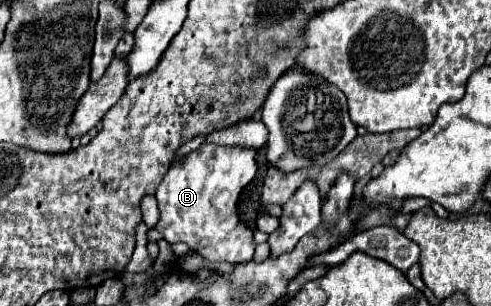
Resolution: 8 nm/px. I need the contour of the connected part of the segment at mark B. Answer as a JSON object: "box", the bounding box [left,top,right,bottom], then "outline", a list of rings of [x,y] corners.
{"box":[156,143,256,263],"outline":[[[202,143],[192,153],[180,157],[164,175],[156,199],[160,221],[156,229],[172,243],[186,243],[200,257],[218,263],[244,263],[254,257],[254,231],[240,219],[238,199],[256,175],[256,149],[238,145]]]}

